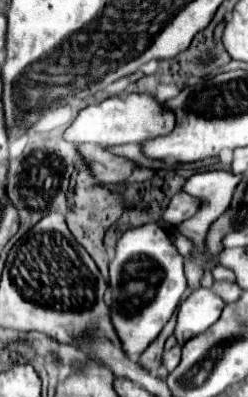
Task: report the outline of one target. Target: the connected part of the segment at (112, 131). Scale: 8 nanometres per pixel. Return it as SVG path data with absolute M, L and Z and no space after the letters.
M125 94L121 98L107 98L101 104L87 106L79 112L77 120L65 130L65 140L83 144L93 142L103 148L127 142L147 142L147 138L157 138L169 134L175 128L175 114L163 110L163 104L151 94Z

